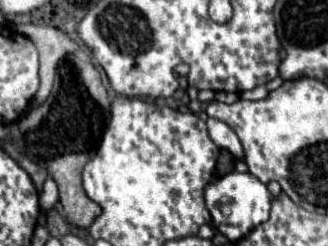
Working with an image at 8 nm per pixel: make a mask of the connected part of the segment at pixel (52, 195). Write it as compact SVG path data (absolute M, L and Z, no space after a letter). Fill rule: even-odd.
M48 177L44 183L44 189L42 189L42 195L40 195L40 205L44 211L48 211L50 207L54 207L56 201L58 201L58 187L56 187L56 181L52 177Z

